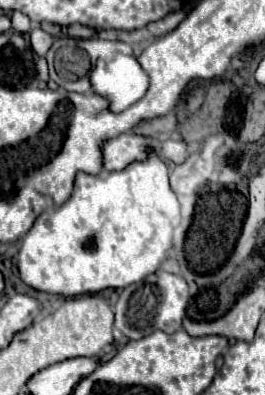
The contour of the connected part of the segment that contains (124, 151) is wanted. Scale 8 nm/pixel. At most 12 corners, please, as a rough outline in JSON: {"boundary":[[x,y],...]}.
{"boundary":[[121,134],[101,144],[103,168],[123,170],[155,140]]}

